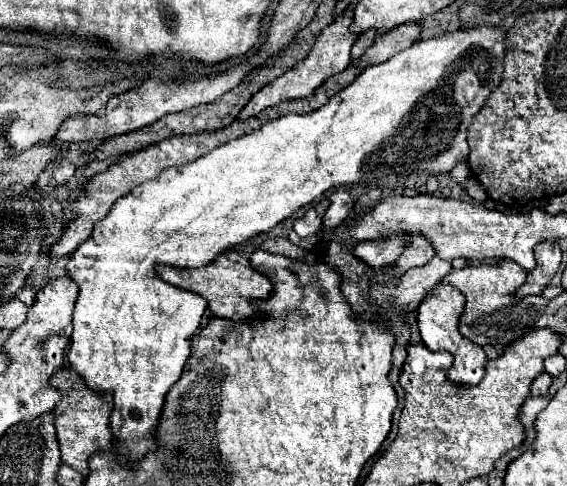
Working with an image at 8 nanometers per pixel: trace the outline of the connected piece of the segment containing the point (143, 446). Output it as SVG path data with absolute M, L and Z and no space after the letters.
M482 26L482 28L468 30L468 32L460 32L458 30L458 32L452 32L452 34L444 34L444 36L438 36L438 38L416 42L414 46L398 52L396 56L392 56L384 64L376 64L376 66L366 68L360 76L354 78L352 84L348 84L338 94L334 94L318 110L314 110L310 114L284 114L284 116L280 116L276 120L270 120L262 128L258 128L256 132L240 136L236 140L230 140L228 144L210 150L210 154L204 154L202 158L198 158L198 160L194 160L190 164L166 168L160 174L158 180L144 182L142 186L136 186L128 196L124 196L124 198L114 202L110 214L94 226L90 238L86 242L82 242L70 254L68 264L66 264L66 274L80 288L78 290L76 308L74 308L74 332L72 332L72 342L70 342L70 350L68 350L68 366L70 366L70 370L80 374L84 384L90 384L90 390L112 394L114 410L112 410L112 416L110 416L110 428L112 428L112 434L116 438L118 458L130 458L130 462L138 462L138 458L142 458L142 454L148 454L150 450L154 450L154 426L158 426L158 418L162 414L162 406L166 402L166 394L170 392L170 388L182 376L184 364L186 364L186 360L190 356L192 336L194 336L196 328L200 326L200 318L202 318L202 314L204 314L204 310L208 306L202 296L198 296L194 292L182 292L180 288L174 288L172 284L162 282L156 276L154 266L162 264L166 260L172 260L172 266L176 266L176 268L198 268L198 266L204 266L204 264L212 262L226 248L242 244L242 242L250 240L252 236L256 236L260 232L268 232L278 222L288 218L292 212L296 212L298 208L302 208L302 206L310 204L312 200L320 198L330 188L338 188L338 186L346 186L346 184L354 184L354 182L366 182L366 178L368 180L382 178L382 174L384 176L386 174L394 174L394 172L398 174L398 168L420 168L420 170L430 170L434 174L450 172L460 160L468 158L466 130L470 126L472 116L482 108L482 104L486 102L486 98L490 96L490 92L498 86L498 82L502 78L502 56L504 56L502 52L504 52L504 34L496 26Z

